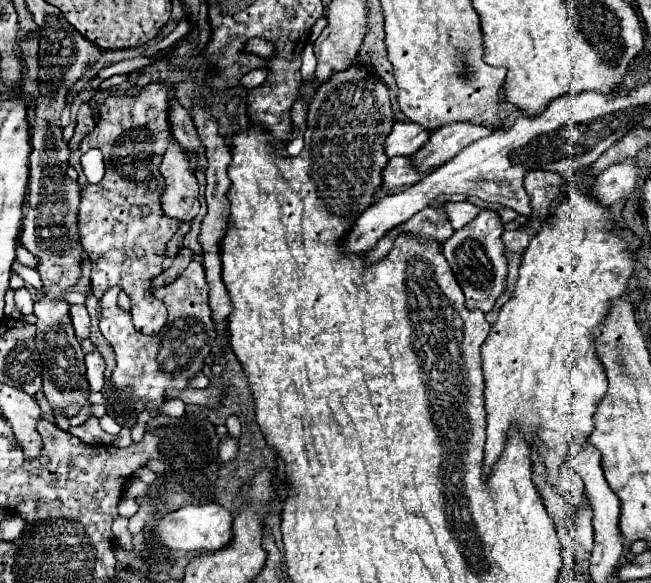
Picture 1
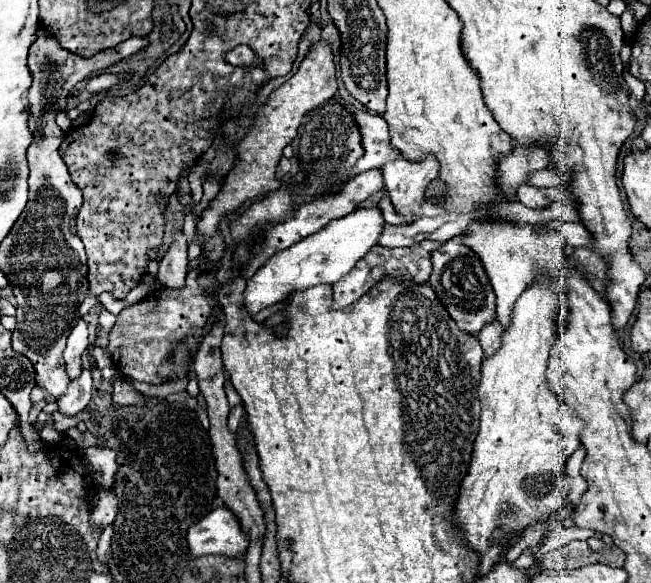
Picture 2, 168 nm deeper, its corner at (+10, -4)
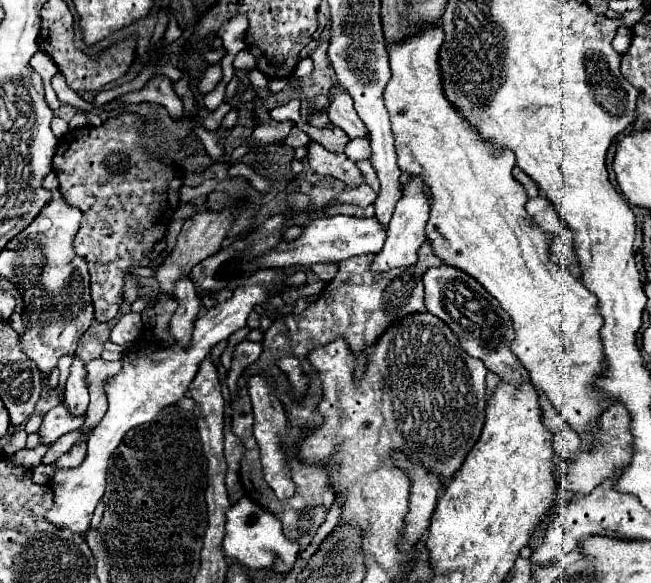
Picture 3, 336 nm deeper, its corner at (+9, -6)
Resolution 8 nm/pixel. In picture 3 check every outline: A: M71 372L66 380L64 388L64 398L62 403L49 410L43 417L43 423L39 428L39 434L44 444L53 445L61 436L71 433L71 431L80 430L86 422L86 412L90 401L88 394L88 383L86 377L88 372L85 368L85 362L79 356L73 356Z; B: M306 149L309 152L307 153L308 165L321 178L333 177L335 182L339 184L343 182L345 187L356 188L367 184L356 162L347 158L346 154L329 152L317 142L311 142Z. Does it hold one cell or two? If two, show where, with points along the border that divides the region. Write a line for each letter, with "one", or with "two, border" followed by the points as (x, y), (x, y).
A: two, border (62, 403), (73, 413), (85, 413)
B: one

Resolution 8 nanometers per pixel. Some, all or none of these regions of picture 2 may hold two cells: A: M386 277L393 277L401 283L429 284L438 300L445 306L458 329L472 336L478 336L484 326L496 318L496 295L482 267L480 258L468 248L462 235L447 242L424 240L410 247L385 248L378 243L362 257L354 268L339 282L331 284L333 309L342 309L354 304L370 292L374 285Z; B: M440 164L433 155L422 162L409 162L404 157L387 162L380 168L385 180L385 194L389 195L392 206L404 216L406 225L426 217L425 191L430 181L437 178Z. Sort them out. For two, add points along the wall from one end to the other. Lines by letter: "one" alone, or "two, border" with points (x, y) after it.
A: two, border (442, 245), (429, 257), (431, 274), (427, 282)
B: one

